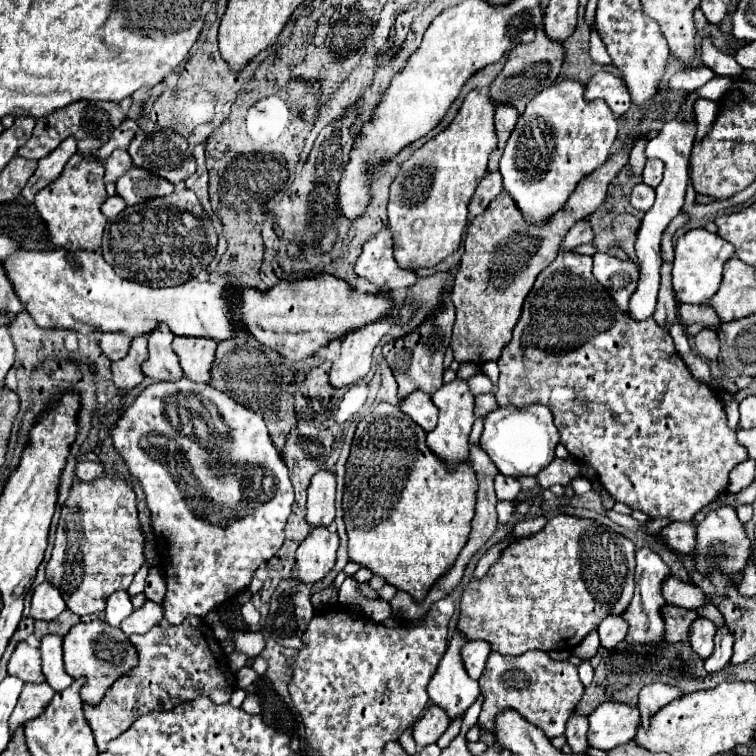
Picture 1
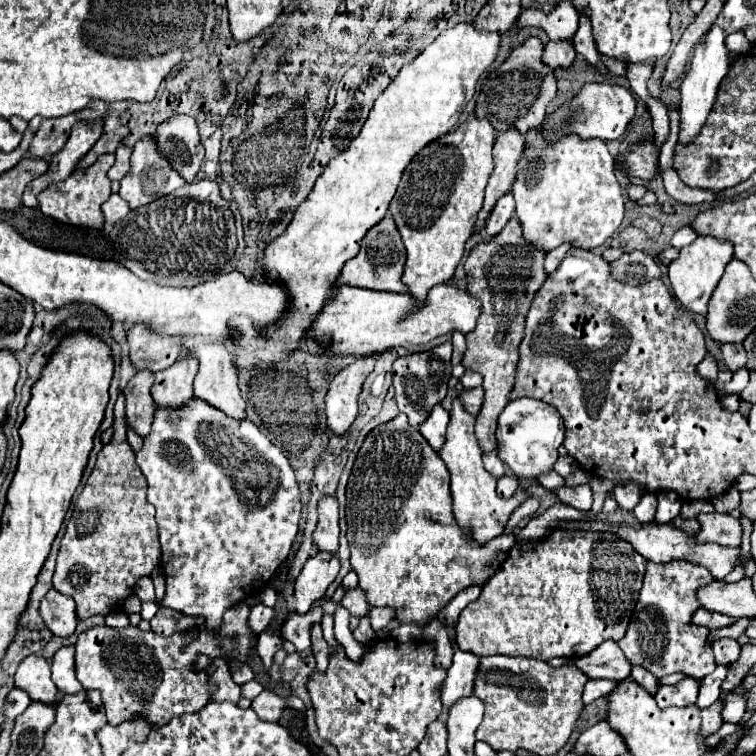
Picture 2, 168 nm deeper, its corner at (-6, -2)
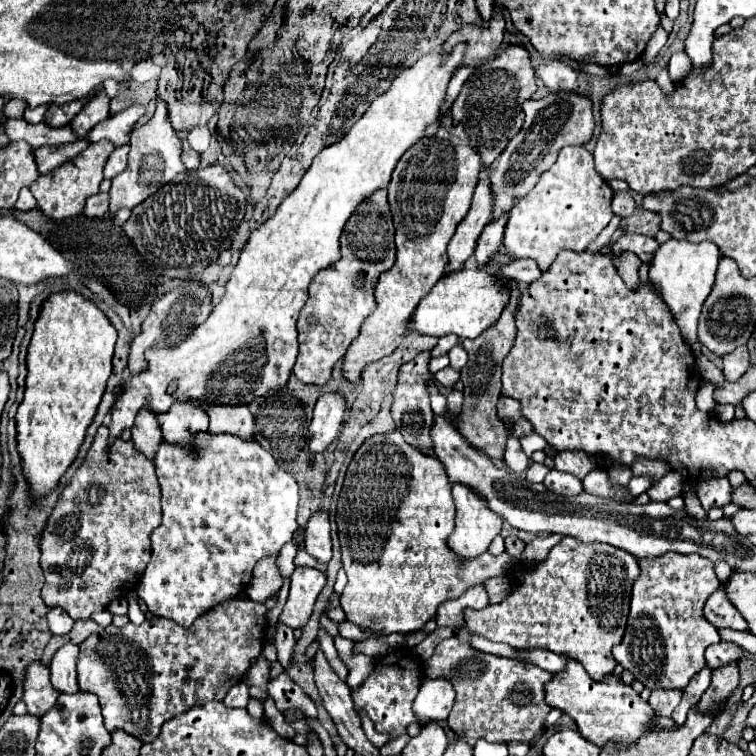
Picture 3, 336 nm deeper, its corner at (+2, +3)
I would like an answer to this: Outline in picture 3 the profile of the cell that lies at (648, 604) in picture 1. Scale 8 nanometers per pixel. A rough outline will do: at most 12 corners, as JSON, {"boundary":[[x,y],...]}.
{"boundary":[[706,557],[642,559],[614,659],[684,689],[720,641]]}

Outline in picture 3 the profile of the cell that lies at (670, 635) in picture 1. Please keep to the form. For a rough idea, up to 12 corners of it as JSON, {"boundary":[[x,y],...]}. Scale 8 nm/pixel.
{"boundary":[[722,589],[704,605],[704,617],[716,627],[748,629],[744,617],[726,601]]}

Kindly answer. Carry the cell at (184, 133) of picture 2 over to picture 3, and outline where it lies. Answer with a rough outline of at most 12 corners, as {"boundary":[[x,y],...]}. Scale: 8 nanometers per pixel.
{"boundary":[[182,141],[182,163],[186,169],[196,169],[198,153],[188,141]]}

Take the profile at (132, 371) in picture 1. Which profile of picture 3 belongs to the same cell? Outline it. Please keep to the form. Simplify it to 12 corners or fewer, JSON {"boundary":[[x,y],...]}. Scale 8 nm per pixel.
{"boundary":[[142,407],[132,427],[132,443],[148,459],[162,443],[154,413]]}

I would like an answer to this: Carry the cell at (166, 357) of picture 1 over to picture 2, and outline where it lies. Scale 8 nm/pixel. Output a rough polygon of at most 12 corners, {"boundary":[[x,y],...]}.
{"boundary":[[194,356],[156,372],[156,406],[182,408],[194,400],[198,372]]}

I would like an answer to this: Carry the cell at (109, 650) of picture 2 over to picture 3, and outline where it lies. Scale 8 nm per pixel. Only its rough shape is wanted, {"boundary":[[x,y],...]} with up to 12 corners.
{"boundary":[[226,601],[86,637],[78,685],[108,731],[150,743],[222,701],[268,607]]}

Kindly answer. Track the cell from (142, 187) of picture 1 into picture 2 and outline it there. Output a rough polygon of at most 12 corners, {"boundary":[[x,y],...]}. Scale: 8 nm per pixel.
{"boundary":[[154,132],[136,142],[120,196],[134,210],[182,188]]}

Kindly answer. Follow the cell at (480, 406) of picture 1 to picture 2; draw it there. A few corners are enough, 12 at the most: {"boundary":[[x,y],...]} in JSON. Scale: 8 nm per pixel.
{"boundary":[[484,388],[464,390],[462,406],[466,412],[478,414]]}

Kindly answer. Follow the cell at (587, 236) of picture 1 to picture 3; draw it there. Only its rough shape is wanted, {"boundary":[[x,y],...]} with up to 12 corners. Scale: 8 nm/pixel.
{"boundary":[[516,259],[502,269],[504,277],[530,285],[542,275],[532,259]]}

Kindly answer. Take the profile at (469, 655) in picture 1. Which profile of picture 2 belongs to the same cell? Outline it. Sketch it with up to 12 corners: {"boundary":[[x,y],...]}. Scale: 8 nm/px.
{"boundary":[[454,648],[438,694],[446,708],[472,694],[478,656]]}

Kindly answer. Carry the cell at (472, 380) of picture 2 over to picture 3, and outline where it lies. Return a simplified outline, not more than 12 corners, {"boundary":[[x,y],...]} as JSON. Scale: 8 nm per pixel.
{"boundary":[[460,343],[450,349],[450,367],[462,371],[468,353]]}

